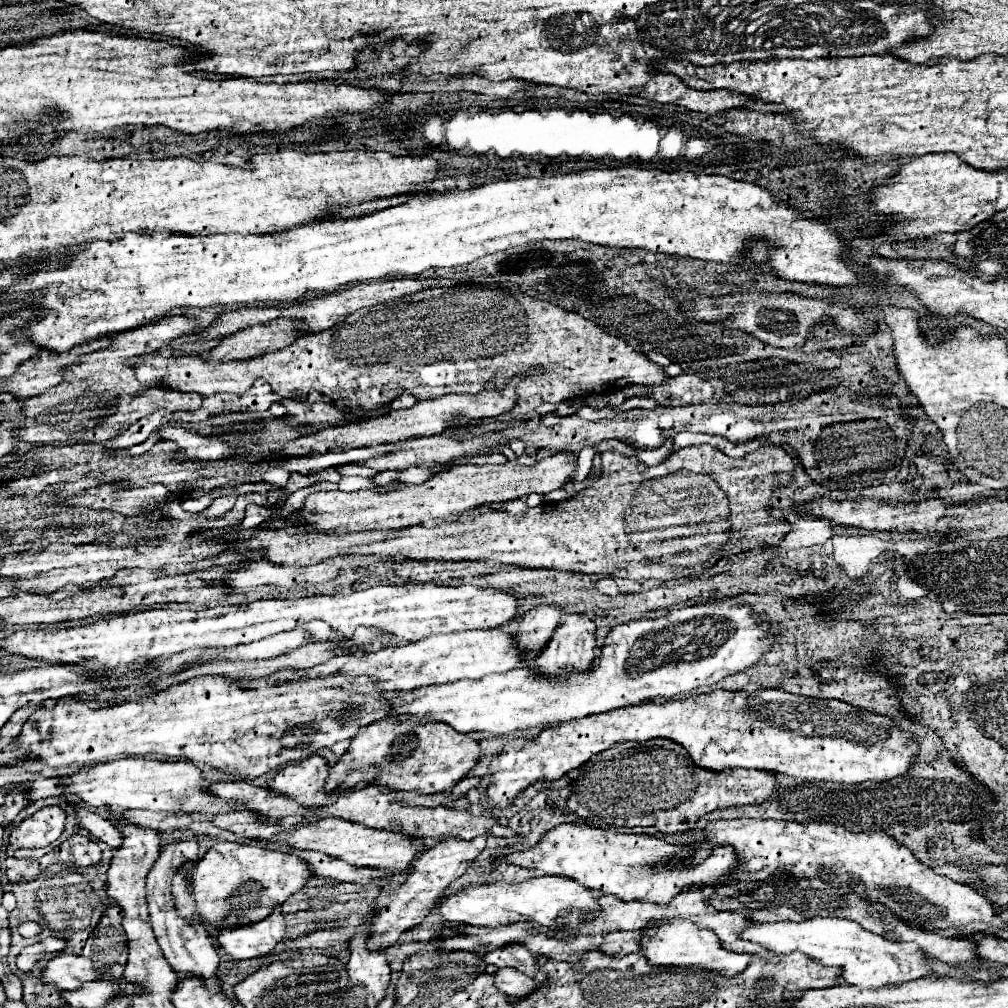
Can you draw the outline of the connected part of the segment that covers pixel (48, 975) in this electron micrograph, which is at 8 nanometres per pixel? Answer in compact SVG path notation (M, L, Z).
M57 954L49 958L49 962L43 968L41 982L55 986L57 990L75 990L79 984L97 980L101 974L93 968L93 962L85 956L75 954Z

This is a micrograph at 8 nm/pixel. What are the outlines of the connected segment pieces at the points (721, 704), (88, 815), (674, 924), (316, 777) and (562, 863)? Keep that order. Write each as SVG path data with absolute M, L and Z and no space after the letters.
M715 690L709 694L691 696L685 700L669 702L647 702L643 706L625 706L597 716L585 716L579 720L563 722L557 728L545 728L537 740L515 738L509 740L503 752L491 762L491 786L487 796L493 806L509 806L517 792L527 788L537 780L557 780L569 770L575 770L589 762L595 754L619 744L619 742L647 742L651 738L667 738L681 744L689 754L695 766L707 770L725 770L725 768L757 768L769 772L781 772L801 780L829 780L855 784L865 780L889 780L907 772L911 758L915 756L917 742L909 742L909 734L899 730L889 716L867 714L865 710L855 710L847 702L821 700L821 698L803 698L787 694L783 690L757 690L757 692L729 692Z
M79 806L75 808L75 814L77 814L77 818L81 820L81 826L83 826L85 830L89 830L93 838L105 842L105 844L107 844L109 848L113 848L113 850L121 846L123 836L121 836L121 832L113 826L113 822L109 822L109 820L105 820L105 818L93 814L93 812L89 812L87 808L79 808Z
M671 920L665 924L643 928L641 952L651 966L701 966L725 976L735 976L743 972L751 962L751 958L755 958L753 954L737 954L737 952L725 950L713 930L701 928L689 920Z
M311 756L297 764L289 764L281 768L267 788L275 794L283 794L293 798L303 808L319 808L327 802L333 802L339 794L347 794L351 790L339 790L331 796L325 794L323 786L329 774L329 764L321 756Z
M561 824L557 828L553 828L551 832L545 834L545 838L525 850L525 852L515 852L511 856L507 856L507 862L521 866L521 868L539 868L549 876L567 876L567 878L575 878L579 884L599 890L603 894L613 894L621 900L645 900L645 902L655 902L655 904L667 904L671 898L675 898L675 894L679 894L679 890L683 886L719 886L719 878L723 874L729 874L731 870L735 870L735 850L731 850L729 846L721 846L715 848L713 854L701 862L699 866L675 866L669 860L679 856L685 860L685 854L689 854L691 850L695 850L695 846L677 846L677 844L667 844L655 836L637 836L637 834L619 834L615 830L603 830L603 828L591 828L587 824Z

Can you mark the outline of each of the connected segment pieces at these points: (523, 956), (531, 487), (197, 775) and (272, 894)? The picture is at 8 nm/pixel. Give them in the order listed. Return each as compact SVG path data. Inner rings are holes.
M503 946L503 948L497 948L489 954L483 954L483 962L487 964L495 964L497 968L505 968L505 966L511 966L527 976L531 976L533 980L537 980L539 984L543 984L547 980L547 974L539 968L535 968L537 964L537 958L531 956L527 950L523 950L523 946Z
M557 454L545 460L537 460L533 466L519 466L517 462L505 462L501 466L453 466L445 472L431 476L423 484L403 484L387 492L359 490L318 491L305 499L300 509L307 514L305 531L351 532L351 530L385 530L385 528L405 528L413 524L431 526L431 520L447 518L449 514L461 514L477 506L489 506L507 502L513 498L527 496L531 492L547 494L561 488L567 476L577 468L575 454Z
M123 758L115 762L97 764L91 768L79 768L61 778L61 784L69 794L77 794L87 806L111 806L117 810L145 808L145 810L183 810L201 814L223 814L235 806L219 802L219 798L207 796L207 784L201 770L191 762L159 762L145 758Z
M217 842L203 860L183 866L183 870L175 874L173 898L183 918L193 918L197 912L203 922L215 928L219 928L219 922L223 922L223 926L235 926L235 922L251 924L259 922L259 918L267 918L275 906L281 906L291 894L299 892L311 876L309 864L295 854L237 842ZM187 880L191 890L187 888ZM239 898L247 898L247 906L239 906L239 910L235 910L235 902L239 902Z

